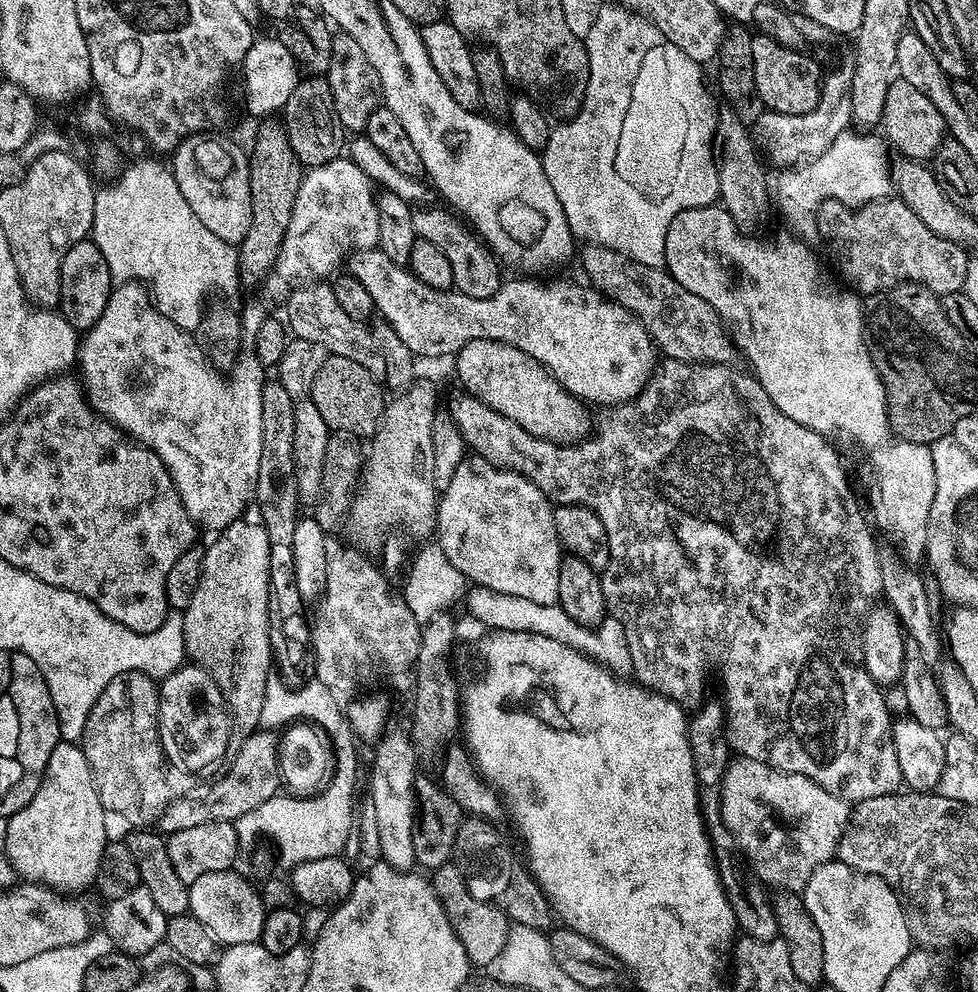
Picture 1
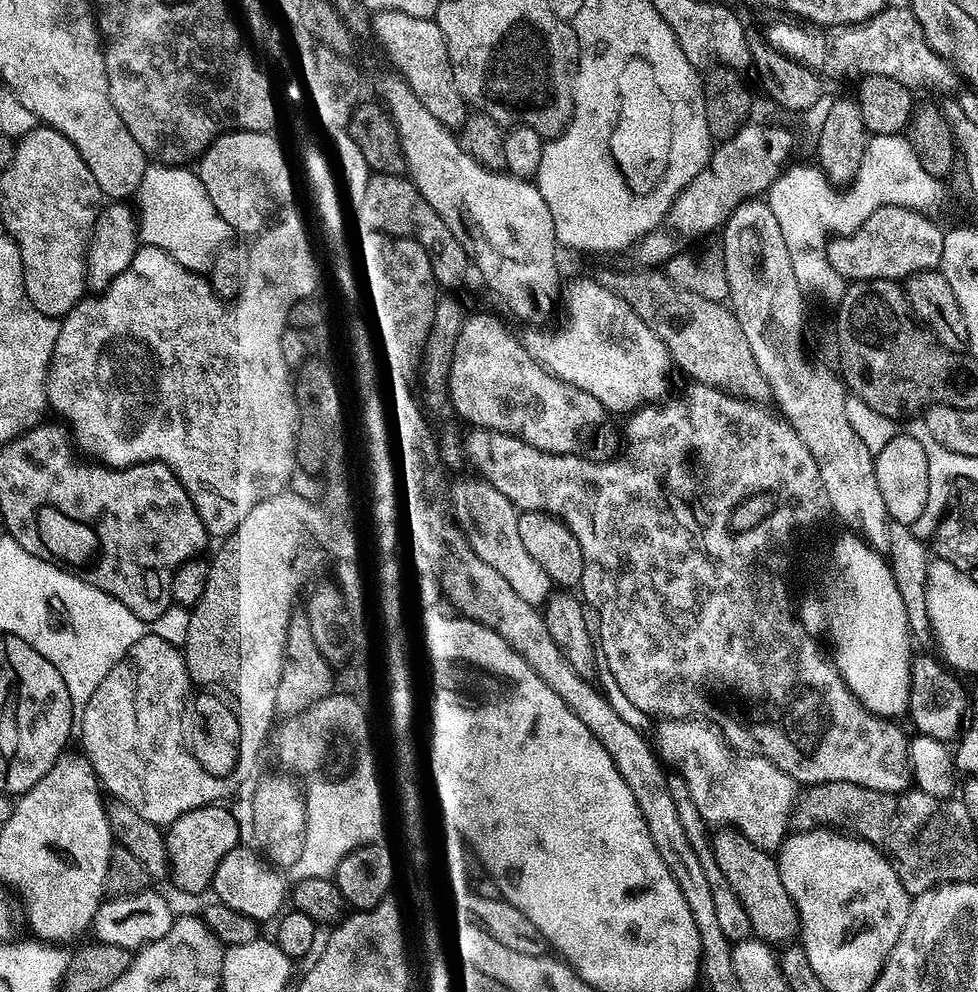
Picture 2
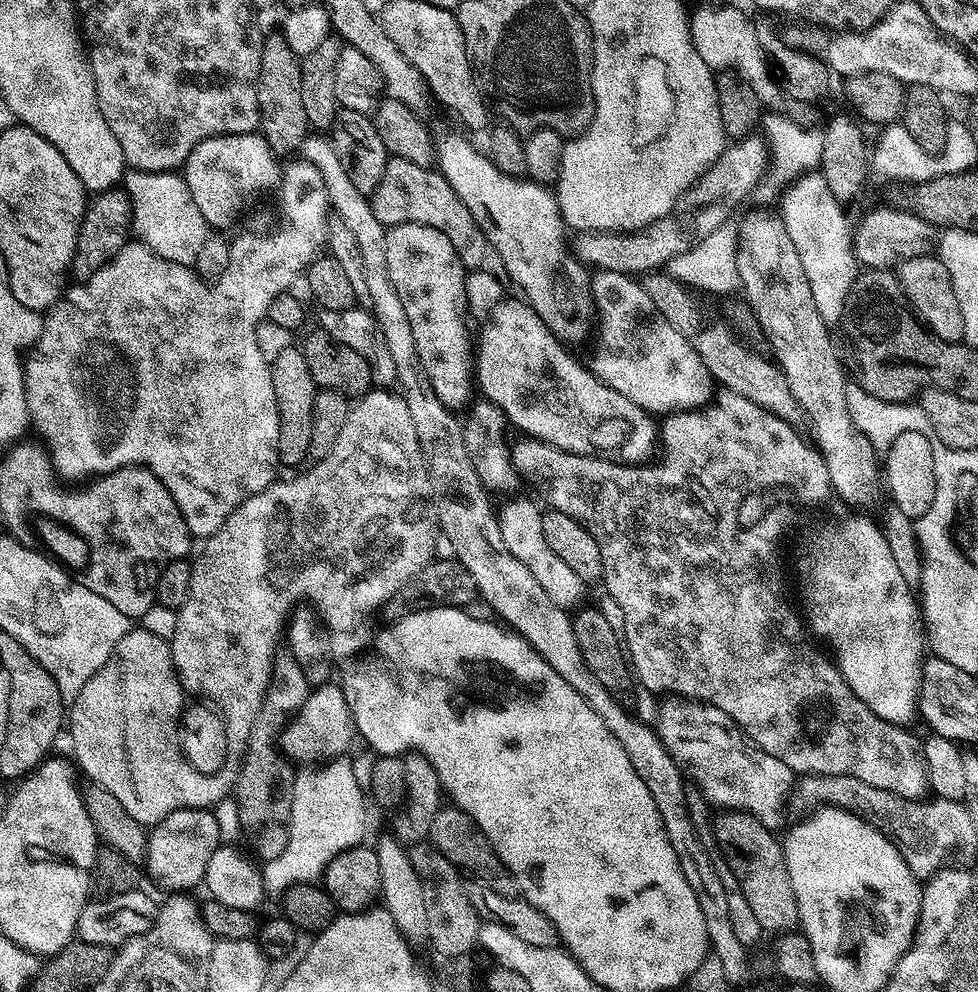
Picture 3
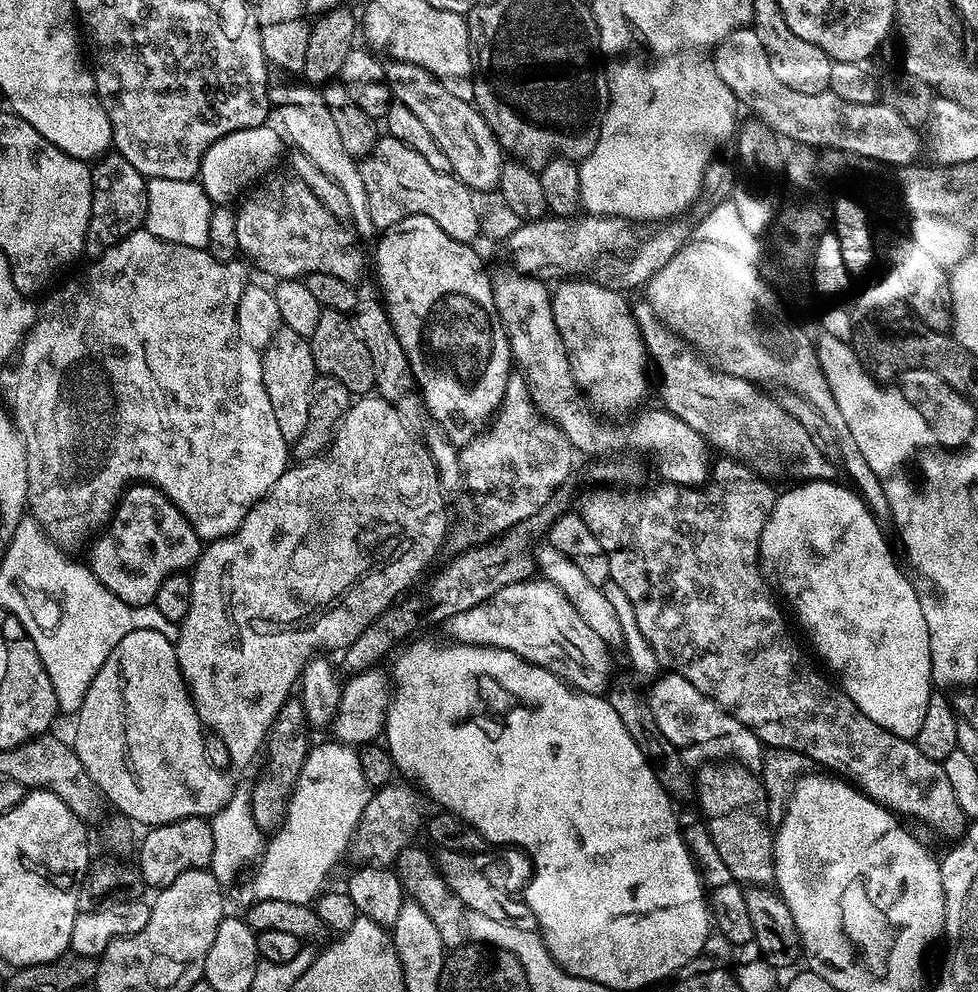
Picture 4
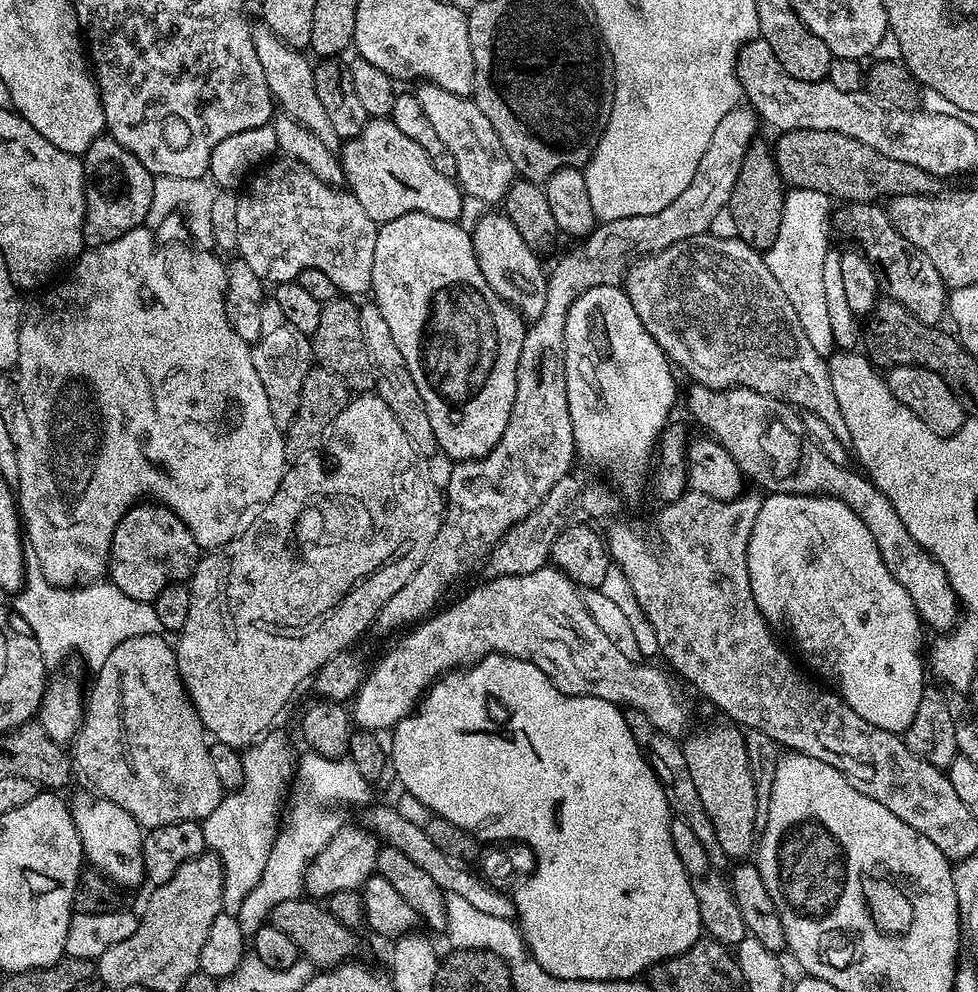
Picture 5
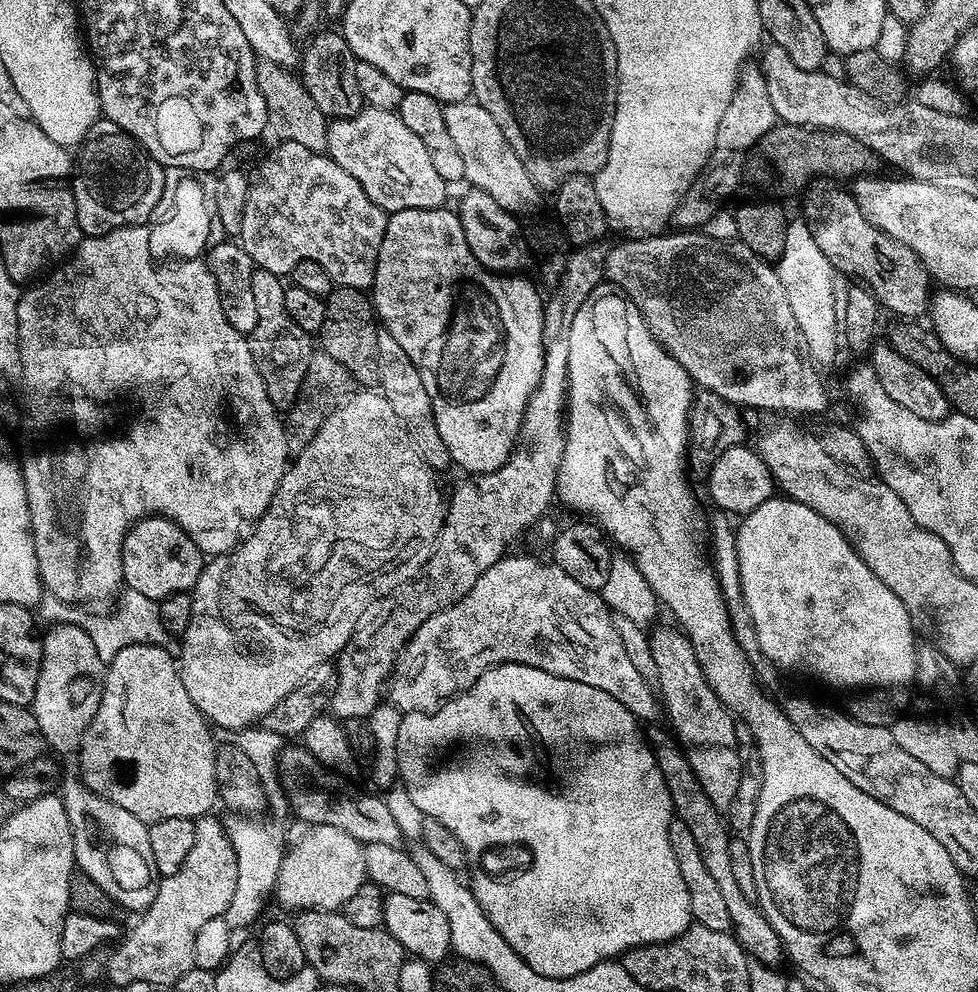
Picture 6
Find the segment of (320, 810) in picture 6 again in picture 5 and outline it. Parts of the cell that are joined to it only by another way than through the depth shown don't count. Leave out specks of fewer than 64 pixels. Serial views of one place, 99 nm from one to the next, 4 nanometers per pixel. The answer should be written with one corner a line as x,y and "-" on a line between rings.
374,804
363,809
365,812
362,824
369,832
379,837
387,847
402,850
402,854
406,854
410,862
415,862
422,870
426,870
426,874
430,874
430,878
434,878
434,882
438,882
438,886
446,894
466,898
466,902
470,902
470,906
474,906
476,910
482,910
482,914
490,914
493,918
506,918
507,920
515,917
516,906
513,897
509,896
507,891
492,887
473,869
472,873
468,869
471,867
448,859
446,854
442,854
442,850
438,850
438,846
434,846
434,842
430,842
430,834
426,834
423,823
410,818
402,818
402,814
398,814
395,806
383,808
380,804

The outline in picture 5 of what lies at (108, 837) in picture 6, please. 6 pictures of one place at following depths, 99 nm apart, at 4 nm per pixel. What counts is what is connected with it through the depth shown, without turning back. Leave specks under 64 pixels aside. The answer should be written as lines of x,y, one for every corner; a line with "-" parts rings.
95,791
76,792
70,799
74,826
78,830
78,838
82,842
84,859
95,871
103,872
107,880
124,888
136,888
145,883
144,859
142,846
144,845
144,832
140,823
122,806
114,806
106,797

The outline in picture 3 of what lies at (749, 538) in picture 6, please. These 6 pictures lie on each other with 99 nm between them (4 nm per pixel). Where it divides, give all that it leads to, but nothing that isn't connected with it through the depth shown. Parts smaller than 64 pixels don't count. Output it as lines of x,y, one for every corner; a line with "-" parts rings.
844,516
841,520
818,525
800,548
796,572
800,575
800,592
808,607
808,620
813,630
825,636
829,646
840,655
838,667
850,690
854,690
878,718
891,724
911,725
911,720
915,721
918,716
920,651
925,651
926,636
922,631
922,616
913,585
902,578
881,525
868,516

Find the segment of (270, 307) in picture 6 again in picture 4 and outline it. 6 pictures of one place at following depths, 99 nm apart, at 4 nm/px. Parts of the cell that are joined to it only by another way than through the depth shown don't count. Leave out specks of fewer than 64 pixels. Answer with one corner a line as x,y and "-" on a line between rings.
281,327
280,332
272,339
272,347
263,349
260,361
262,362
262,382
266,386
270,406
274,406
274,418
278,421
278,430
284,441
291,446
298,442
298,438
302,438
306,430
306,422
310,422
310,390
318,375
310,340
299,336
294,330

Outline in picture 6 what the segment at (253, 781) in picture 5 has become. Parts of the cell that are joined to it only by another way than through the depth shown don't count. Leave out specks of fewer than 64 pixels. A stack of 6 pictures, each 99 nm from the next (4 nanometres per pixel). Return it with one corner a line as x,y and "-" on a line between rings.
253,726
229,733
226,740
227,743
238,746
253,763
260,785
263,786
266,803
266,811
263,814
230,814
222,822
235,850
239,870
234,895
223,917
231,929
249,929
253,927
252,924
261,914
267,898
269,900
275,889
278,870
281,869
281,858
288,846
285,835
288,832
287,815
290,814
290,805
279,778
279,754
284,747
284,739
261,726

